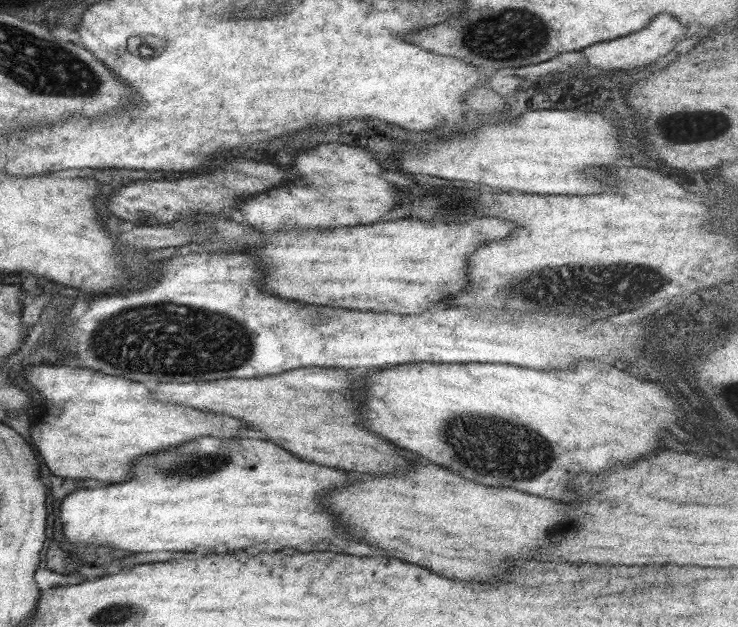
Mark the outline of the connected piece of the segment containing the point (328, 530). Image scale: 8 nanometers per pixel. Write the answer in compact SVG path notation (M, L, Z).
M200 436L175 446L175 448L165 448L161 452L153 452L147 456L139 456L137 460L133 460L131 468L129 468L129 476L127 480L119 482L119 484L111 484L107 488L95 488L95 490L75 490L71 494L67 494L61 502L59 502L59 522L61 522L61 534L67 542L71 544L85 544L85 546L111 546L115 550L125 550L125 552L159 552L159 550L191 550L195 546L213 550L217 544L225 544L229 550L243 550L247 546L257 546L261 544L261 548L267 544L269 550L281 550L281 548L293 548L293 550L305 550L311 552L315 550L317 542L323 540L333 540L339 538L341 530L337 530L333 526L333 516L327 514L321 506L317 506L315 512L315 494L325 492L327 488L335 488L335 486L349 486L351 480L333 468L325 468L325 466L317 466L317 464L309 464L307 460L299 460L296 456L289 454L285 449L279 448L276 444L263 439L218 439L212 436Z

